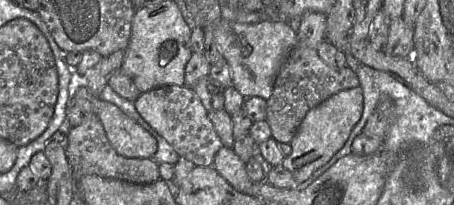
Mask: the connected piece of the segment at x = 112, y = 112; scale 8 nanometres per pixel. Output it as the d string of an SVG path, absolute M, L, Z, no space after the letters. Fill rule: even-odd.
M78 82L74 97L84 114L97 115L107 139L115 151L129 158L152 158L157 140L119 107L94 96L83 82Z

